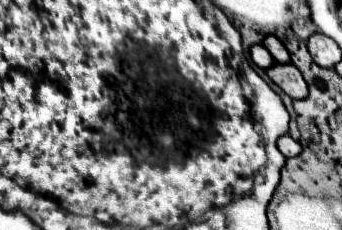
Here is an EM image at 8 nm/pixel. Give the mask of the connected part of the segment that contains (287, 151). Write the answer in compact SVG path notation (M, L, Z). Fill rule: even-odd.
M283 135L283 137L277 141L277 149L279 149L285 157L295 157L295 155L301 153L301 145L299 145L295 139L291 139L289 135Z

